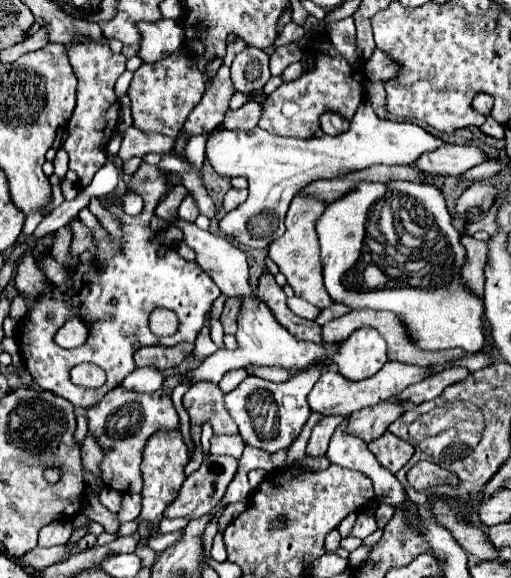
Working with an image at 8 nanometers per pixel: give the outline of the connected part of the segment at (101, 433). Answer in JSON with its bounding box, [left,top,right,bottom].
[87,386,179,492]

